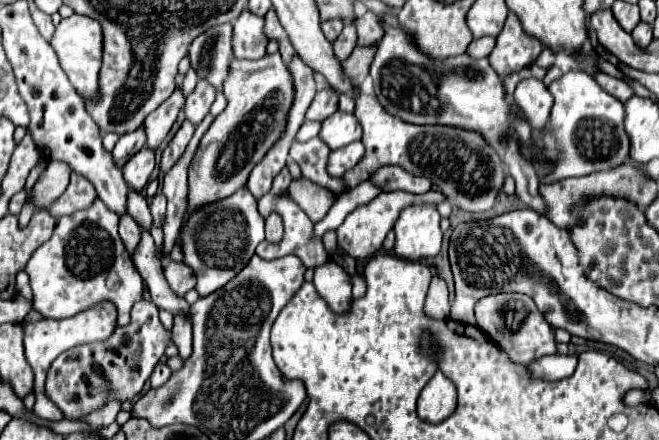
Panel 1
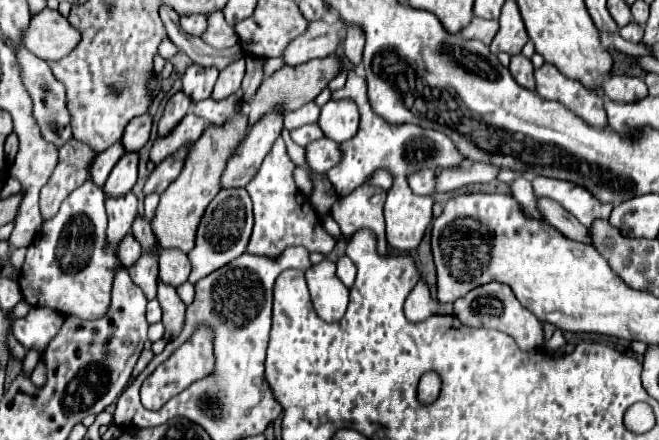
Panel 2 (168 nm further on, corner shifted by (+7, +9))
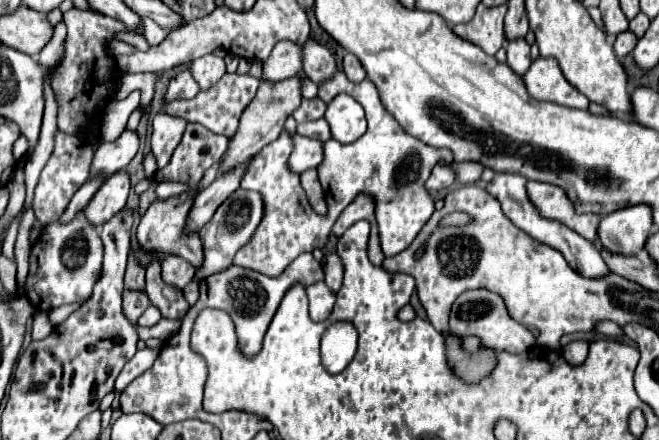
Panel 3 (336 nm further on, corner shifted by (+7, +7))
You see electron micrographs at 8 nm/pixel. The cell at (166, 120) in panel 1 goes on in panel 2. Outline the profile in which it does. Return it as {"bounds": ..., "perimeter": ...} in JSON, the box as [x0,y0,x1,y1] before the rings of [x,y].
{"bounds":[121,114,151,152],"perimeter":[[[143,114],[133,118],[121,138],[121,144],[125,148],[125,152],[139,152],[143,148],[143,144],[149,140],[149,132],[151,132],[151,116]]]}

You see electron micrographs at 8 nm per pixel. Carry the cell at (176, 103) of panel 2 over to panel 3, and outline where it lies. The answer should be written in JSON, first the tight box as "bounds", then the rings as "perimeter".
{"bounds":[165,70,199,102],"perimeter":[[[183,70],[183,72],[179,72],[179,74],[171,80],[169,92],[165,94],[165,100],[167,100],[167,102],[171,102],[171,100],[189,100],[189,98],[193,98],[197,92],[199,92],[199,86],[197,86],[197,82],[193,80],[191,72],[189,72],[189,70]]]}

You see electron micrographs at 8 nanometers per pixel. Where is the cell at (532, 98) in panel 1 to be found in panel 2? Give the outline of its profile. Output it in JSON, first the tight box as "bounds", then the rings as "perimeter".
{"bounds":[509,54,535,90],"perimeter":[[[517,54],[517,56],[511,56],[511,64],[509,64],[509,70],[515,78],[517,84],[521,84],[523,88],[529,88],[529,90],[535,90],[535,78],[533,78],[533,64],[529,58],[525,58],[523,54]]]}

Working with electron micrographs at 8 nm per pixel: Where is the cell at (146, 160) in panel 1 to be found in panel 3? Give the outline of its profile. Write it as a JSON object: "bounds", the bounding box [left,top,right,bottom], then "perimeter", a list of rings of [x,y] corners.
{"bounds":[85,170,131,226],"perimeter":[[[125,170],[115,172],[115,176],[109,176],[103,182],[103,186],[97,190],[97,194],[91,198],[91,204],[85,206],[87,220],[95,226],[101,226],[103,222],[107,222],[113,214],[125,208],[129,190],[131,190],[131,182]]]}

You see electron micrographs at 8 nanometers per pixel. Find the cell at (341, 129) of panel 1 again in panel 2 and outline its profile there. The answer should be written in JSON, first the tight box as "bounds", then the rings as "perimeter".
{"bounds":[317,98,359,142],"perimeter":[[[351,98],[329,100],[321,108],[321,116],[317,124],[321,126],[325,136],[335,142],[345,142],[353,138],[359,128],[359,112],[355,102],[351,102]]]}

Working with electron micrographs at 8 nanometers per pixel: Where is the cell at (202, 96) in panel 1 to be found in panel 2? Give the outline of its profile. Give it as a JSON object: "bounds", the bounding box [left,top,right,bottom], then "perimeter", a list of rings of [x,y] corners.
{"bounds":[183,64,219,102],"perimeter":[[[191,64],[183,74],[183,90],[187,90],[193,102],[205,100],[211,96],[217,76],[219,76],[219,70],[215,66],[205,68],[199,64]]]}

